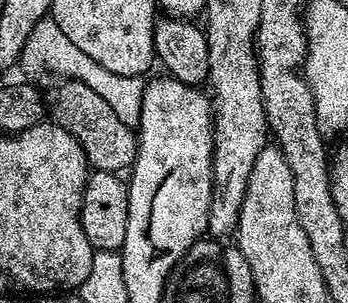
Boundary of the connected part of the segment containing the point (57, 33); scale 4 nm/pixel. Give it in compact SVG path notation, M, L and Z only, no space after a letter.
M42 18L34 25L29 33L28 39L22 48L19 57L19 68L24 69L32 75L38 75L42 71L48 71L55 77L65 80L78 81L85 86L91 87L96 95L101 95L108 107L116 112L126 126L137 128L140 111L143 107L143 91L145 89L145 78L143 76L115 75L112 71L105 70L100 63L85 55L66 35L60 27L56 26L53 18Z

